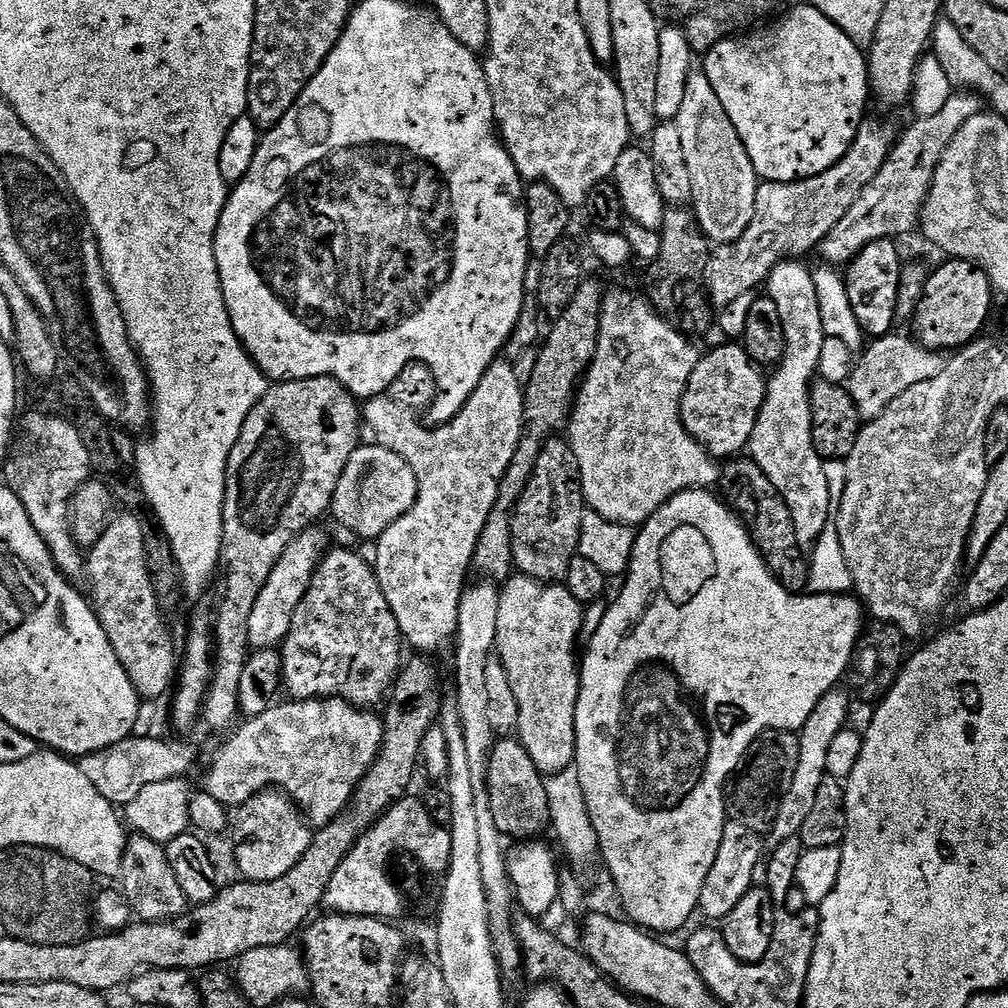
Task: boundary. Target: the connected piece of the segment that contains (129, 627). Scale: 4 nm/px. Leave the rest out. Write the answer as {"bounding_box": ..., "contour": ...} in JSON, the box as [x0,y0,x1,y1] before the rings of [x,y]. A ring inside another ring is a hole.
{"bounding_box":[86,514,178,702],"contour":[[[132,514],[120,515],[124,516],[109,519],[108,528],[87,553],[86,577],[92,587],[90,603],[110,638],[110,646],[114,646],[114,654],[118,654],[118,662],[122,662],[141,701],[148,702],[169,695],[168,687],[173,687],[178,672],[178,652],[172,649],[166,616],[146,570],[145,525],[128,516]]]}

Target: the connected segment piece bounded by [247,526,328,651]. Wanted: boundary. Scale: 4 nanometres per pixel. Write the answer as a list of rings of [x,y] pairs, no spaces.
[[[318,526],[308,528],[298,536],[283,551],[282,556],[271,571],[266,586],[254,604],[253,613],[250,614],[248,645],[255,651],[266,648],[276,648],[281,645],[289,634],[293,614],[300,605],[302,598],[307,594],[309,586],[315,576],[323,554],[327,551],[326,534]]]

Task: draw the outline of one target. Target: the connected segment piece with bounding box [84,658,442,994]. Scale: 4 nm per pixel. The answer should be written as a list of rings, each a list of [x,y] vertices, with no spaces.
[[[416,658],[420,660],[412,660],[401,667],[391,689],[390,689],[390,701],[392,700],[392,705],[389,706],[385,712],[382,712],[382,719],[384,724],[384,740],[381,742],[381,750],[377,754],[377,760],[373,762],[372,768],[366,773],[365,778],[361,781],[359,787],[357,787],[355,792],[355,797],[352,800],[349,807],[344,809],[339,816],[337,816],[331,823],[321,827],[319,831],[315,833],[310,842],[310,846],[302,854],[302,858],[299,860],[296,866],[294,866],[286,874],[282,874],[282,878],[278,878],[274,882],[269,884],[253,884],[251,882],[239,882],[240,884],[232,884],[229,888],[221,887],[217,891],[216,896],[210,902],[205,904],[195,905],[191,910],[185,911],[184,915],[176,917],[175,920],[162,920],[157,922],[132,922],[129,923],[128,927],[120,929],[118,932],[108,932],[107,934],[98,934],[98,982],[106,982],[104,986],[86,986],[86,990],[91,992],[99,992],[101,994],[111,993],[116,988],[123,989],[127,985],[129,980],[139,976],[141,972],[149,971],[153,968],[158,970],[170,970],[171,968],[186,968],[189,970],[208,970],[213,966],[224,966],[227,960],[232,960],[231,962],[239,961],[241,956],[245,956],[250,950],[258,950],[262,946],[278,946],[279,944],[287,944],[293,938],[292,935],[299,933],[301,929],[305,927],[313,919],[314,913],[312,911],[317,907],[318,909],[324,903],[324,895],[326,894],[326,886],[330,886],[330,878],[334,878],[334,870],[338,870],[338,866],[342,866],[342,862],[350,854],[350,850],[353,846],[360,841],[361,836],[388,811],[389,808],[393,808],[398,801],[405,799],[409,795],[408,787],[412,784],[412,779],[416,776],[416,768],[418,772],[418,761],[421,759],[421,746],[423,739],[426,736],[426,732],[434,725],[434,721],[439,717],[440,710],[442,707],[442,701],[440,701],[440,692],[436,687],[439,686],[440,680],[436,677],[436,668],[432,664],[427,664],[427,659]]]

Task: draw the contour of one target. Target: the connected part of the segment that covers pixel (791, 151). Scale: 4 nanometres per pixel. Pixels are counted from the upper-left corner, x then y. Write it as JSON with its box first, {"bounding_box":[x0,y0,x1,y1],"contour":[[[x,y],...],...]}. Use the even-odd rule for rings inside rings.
{"bounding_box":[702,2,870,184],"contour":[[[805,2],[799,6],[800,8],[794,9],[785,20],[780,20],[777,24],[770,25],[769,28],[761,27],[759,30],[752,30],[747,34],[723,40],[703,57],[702,70],[706,74],[710,86],[714,88],[714,94],[718,94],[718,102],[722,102],[722,110],[726,110],[730,122],[734,122],[734,130],[738,130],[738,138],[742,138],[742,146],[746,146],[746,150],[750,154],[750,162],[754,162],[757,177],[761,181],[773,184],[789,184],[795,180],[809,179],[811,176],[820,175],[826,170],[830,170],[830,166],[837,164],[855,142],[861,124],[865,123],[864,111],[868,108],[868,100],[870,101],[868,61],[865,53],[847,33],[818,9],[812,8]]]}

